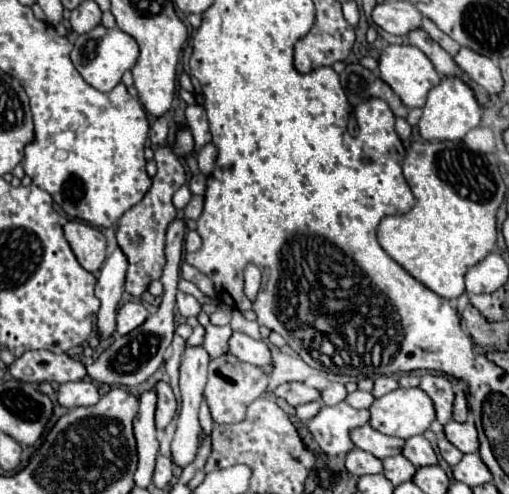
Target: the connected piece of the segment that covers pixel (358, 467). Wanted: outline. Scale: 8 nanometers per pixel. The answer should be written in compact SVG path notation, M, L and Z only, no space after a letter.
M352 449L348 455L346 455L346 469L356 475L356 477L362 477L362 475L368 475L368 473L382 473L382 461L376 459L374 455L362 451L362 449Z

